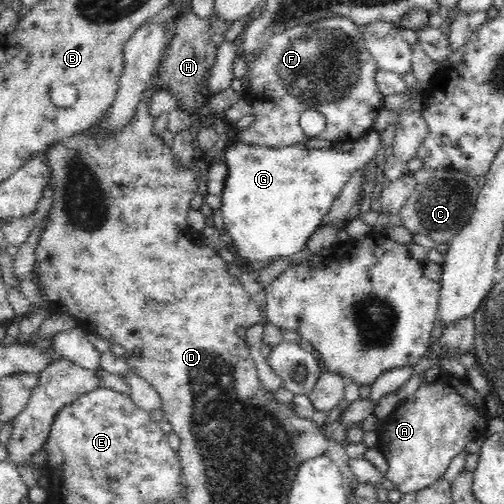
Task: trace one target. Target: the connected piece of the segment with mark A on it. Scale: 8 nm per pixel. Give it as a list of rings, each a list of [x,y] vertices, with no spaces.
[[[445,374],[434,384],[421,384],[412,396],[399,403],[378,431],[378,448],[388,463],[385,477],[392,481],[396,491],[404,495],[416,493],[431,486],[436,480],[443,479],[452,458],[462,452],[468,442],[486,435],[490,420],[485,397],[471,387],[467,378],[460,379],[460,377]]]

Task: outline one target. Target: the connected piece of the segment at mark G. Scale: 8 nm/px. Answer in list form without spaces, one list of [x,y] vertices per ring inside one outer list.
[[[372,128],[360,135],[350,152],[336,152],[333,148],[305,148],[301,146],[248,146],[240,141],[228,150],[225,149],[225,164],[228,176],[225,178],[221,192],[222,206],[219,208],[223,216],[225,230],[235,244],[233,250],[239,260],[252,269],[261,270],[270,265],[274,256],[292,256],[305,249],[308,239],[322,225],[322,219],[337,196],[348,184],[349,178],[356,170],[365,169],[380,149],[380,135]]]

